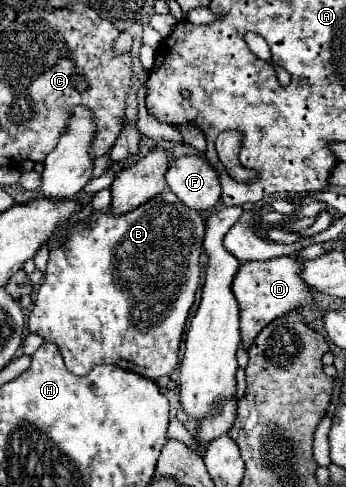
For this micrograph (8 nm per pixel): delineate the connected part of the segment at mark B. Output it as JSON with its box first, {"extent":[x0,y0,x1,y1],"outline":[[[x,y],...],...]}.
{"extent":[27,191,205,379],"outline":[[[163,191],[161,195],[153,197],[149,203],[145,203],[145,205],[141,205],[141,207],[137,207],[137,209],[133,209],[133,211],[121,215],[121,217],[113,217],[111,213],[101,213],[97,217],[97,221],[93,221],[93,217],[91,217],[87,223],[83,223],[79,227],[73,227],[69,231],[67,241],[61,241],[59,247],[51,251],[49,263],[47,263],[47,275],[45,275],[45,279],[43,279],[39,291],[37,291],[37,301],[35,301],[33,311],[29,315],[29,323],[27,323],[29,331],[35,333],[35,335],[41,335],[49,343],[55,343],[61,349],[61,355],[65,359],[67,369],[75,375],[87,375],[95,365],[101,365],[101,363],[111,363],[111,365],[117,365],[121,369],[139,373],[139,375],[149,377],[149,379],[171,375],[171,371],[177,365],[183,327],[185,327],[189,309],[193,305],[195,291],[201,283],[199,257],[203,253],[203,237],[205,237],[205,221],[201,219],[201,215],[195,209],[189,209],[187,205],[183,205],[177,199],[177,195],[171,193],[171,191]]]}

